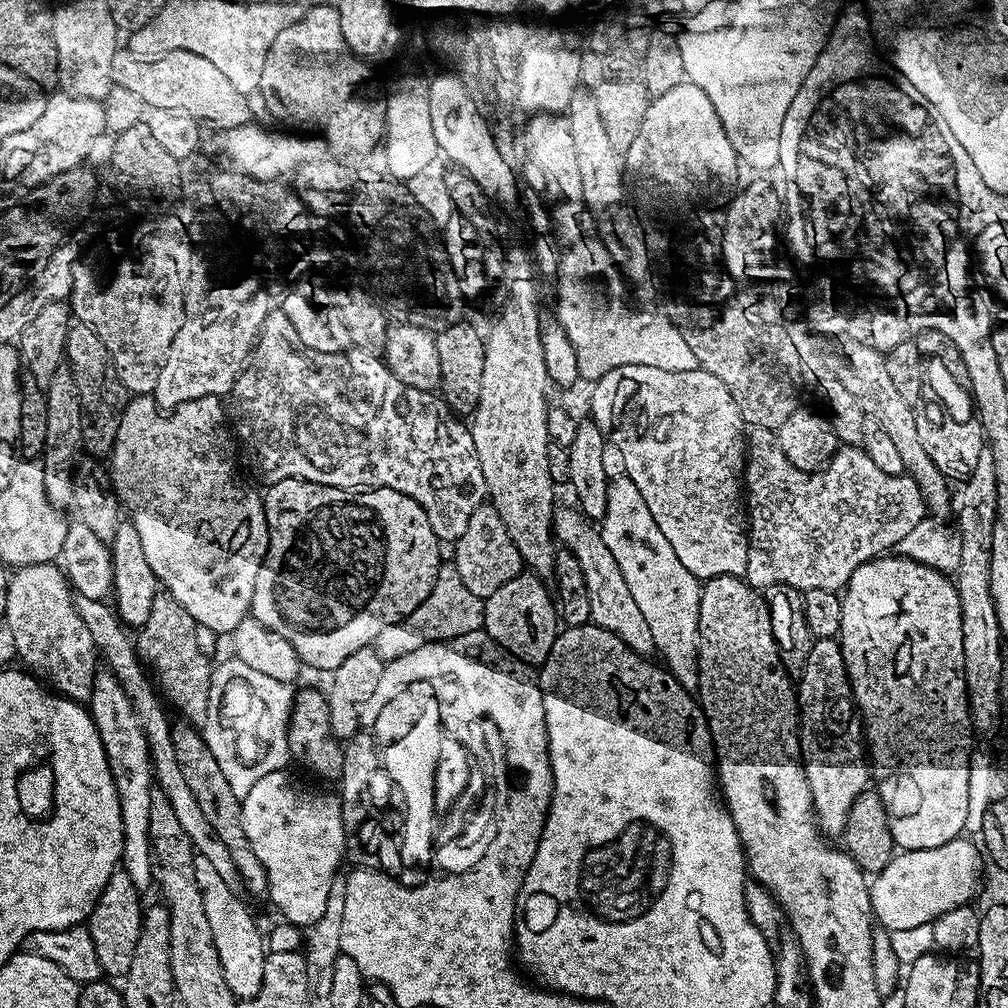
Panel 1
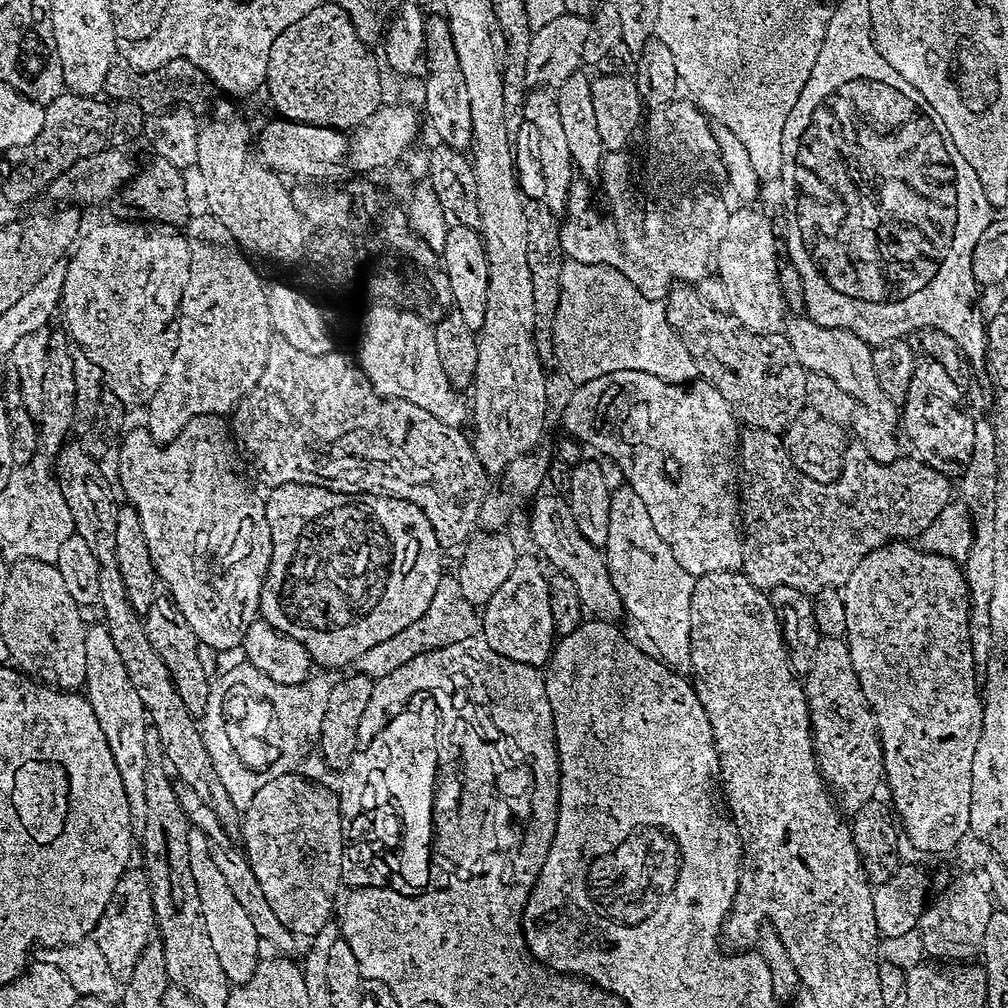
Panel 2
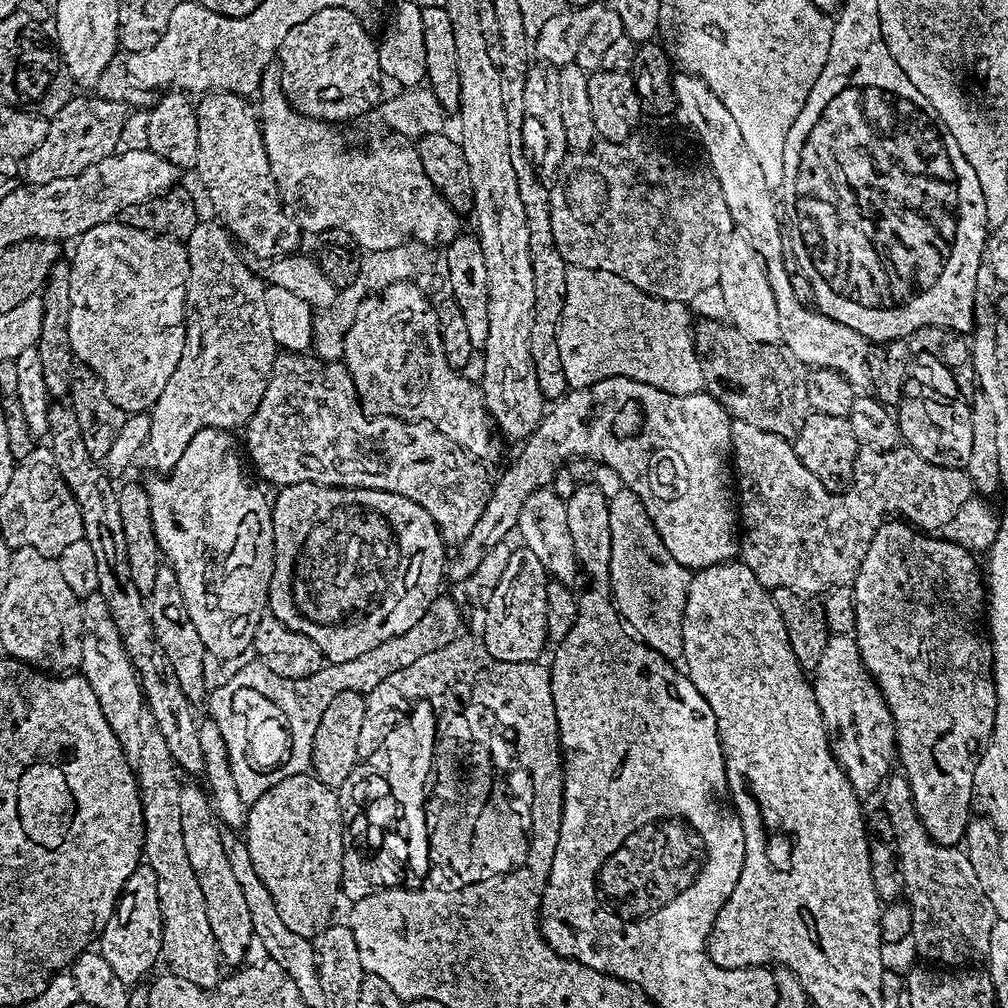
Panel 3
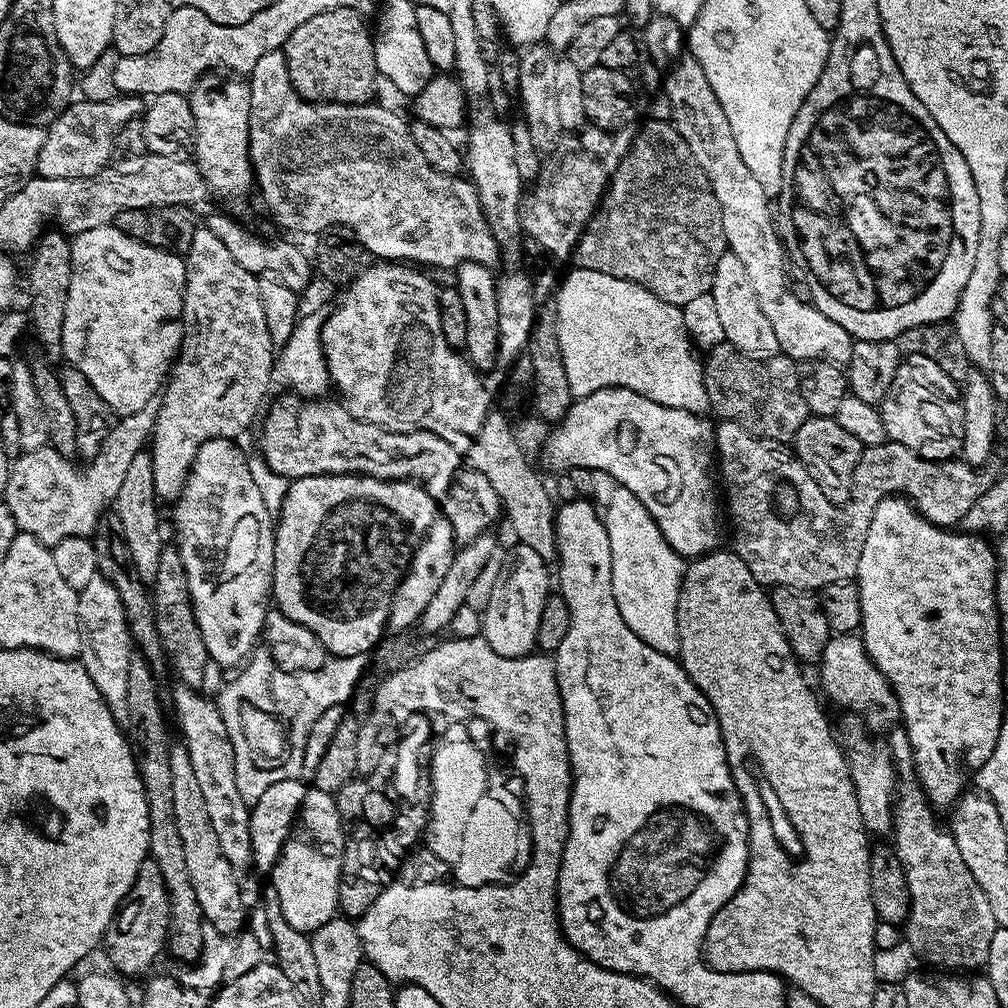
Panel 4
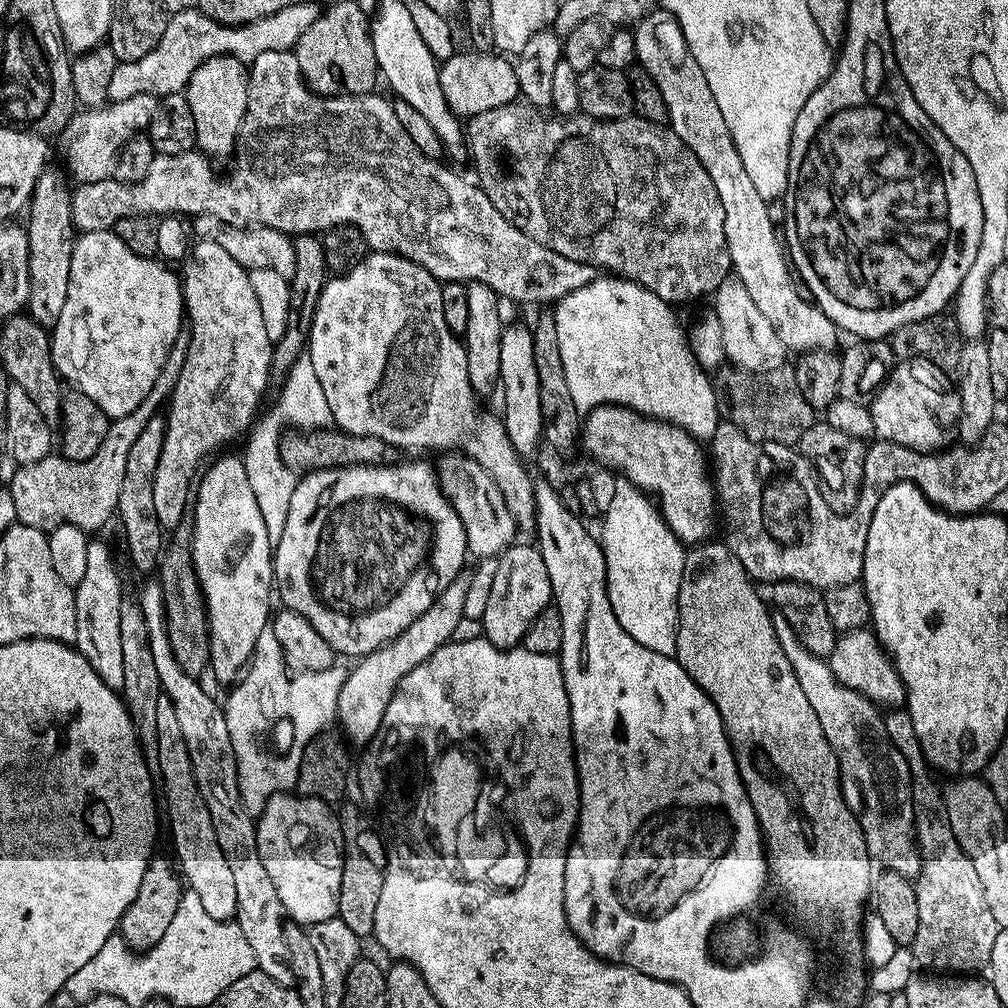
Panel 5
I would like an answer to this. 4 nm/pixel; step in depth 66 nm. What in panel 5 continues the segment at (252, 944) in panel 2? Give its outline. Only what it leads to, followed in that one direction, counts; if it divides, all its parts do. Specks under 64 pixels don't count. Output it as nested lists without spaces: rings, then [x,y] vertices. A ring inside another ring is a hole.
[[[163,694],[158,698],[158,734],[154,768],[159,779],[160,776],[164,779],[162,800],[163,803],[164,800],[168,803],[168,820],[172,823],[172,844],[176,847],[175,859],[187,887],[194,894],[198,894],[198,899],[206,909],[206,914],[210,914],[210,918],[231,921],[236,915],[233,872],[226,862],[225,855],[222,854],[221,847],[218,846],[210,811],[206,808],[198,782],[195,781],[194,766],[191,765],[190,753],[186,748],[174,706],[170,698]]]

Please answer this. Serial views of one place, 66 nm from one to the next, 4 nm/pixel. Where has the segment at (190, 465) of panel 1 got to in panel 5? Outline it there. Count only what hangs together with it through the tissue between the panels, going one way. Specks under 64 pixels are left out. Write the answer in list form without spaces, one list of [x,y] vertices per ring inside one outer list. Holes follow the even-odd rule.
[[[239,455],[224,456],[221,460],[214,461],[209,466],[208,473],[202,476],[199,477],[194,492],[196,517],[192,520],[192,528],[190,527],[192,565],[196,567],[196,577],[208,613],[208,634],[212,638],[210,672],[216,675],[218,683],[232,686],[237,683],[238,677],[252,658],[256,644],[260,643],[259,635],[263,628],[270,624],[268,599],[274,596],[274,542],[268,537],[258,501],[250,490],[246,466]]]

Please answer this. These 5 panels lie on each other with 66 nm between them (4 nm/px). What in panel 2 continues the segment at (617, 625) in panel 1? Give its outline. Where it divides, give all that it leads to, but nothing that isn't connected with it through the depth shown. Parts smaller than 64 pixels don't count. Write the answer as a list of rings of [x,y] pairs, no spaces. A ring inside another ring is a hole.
[[[537,495],[530,504],[532,517],[528,520],[528,532],[532,535],[533,546],[537,548],[535,551],[549,565],[552,563],[559,575],[570,578],[570,582],[574,582],[578,590],[578,598],[589,617],[609,622],[619,621],[619,616],[622,616],[620,595],[616,593],[605,553],[597,545],[590,543],[582,534],[582,530],[578,530],[567,499],[560,497],[559,500],[556,496],[544,495]]]

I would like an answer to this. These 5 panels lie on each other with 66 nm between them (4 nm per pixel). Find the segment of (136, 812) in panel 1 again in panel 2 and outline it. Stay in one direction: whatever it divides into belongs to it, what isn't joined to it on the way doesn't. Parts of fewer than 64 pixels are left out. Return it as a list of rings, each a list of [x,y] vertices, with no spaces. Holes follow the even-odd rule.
[[[103,622],[89,623],[86,627],[86,678],[82,688],[94,710],[94,718],[98,718],[98,726],[102,726],[102,734],[106,734],[106,746],[110,746],[110,754],[114,754],[114,766],[118,768],[118,774],[121,775],[126,802],[133,809],[143,809],[146,802],[144,771],[147,770],[150,763],[149,757],[147,758],[148,748],[144,745],[146,713],[142,706],[142,698],[138,698],[138,690],[134,690],[134,682],[130,682],[130,674],[126,674],[126,666],[122,664],[122,658],[119,656],[117,648],[114,647],[108,628]]]

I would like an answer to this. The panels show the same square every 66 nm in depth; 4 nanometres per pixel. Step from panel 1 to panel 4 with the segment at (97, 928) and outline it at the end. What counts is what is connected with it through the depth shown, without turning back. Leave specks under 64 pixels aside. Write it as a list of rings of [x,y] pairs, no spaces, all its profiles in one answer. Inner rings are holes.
[[[146,859],[142,862],[142,866],[136,875],[134,886],[124,898],[123,904],[120,905],[112,925],[104,933],[102,941],[103,947],[108,947],[108,960],[117,968],[121,977],[140,976],[143,972],[151,973],[153,971],[152,963],[163,953],[166,948],[166,941],[170,931],[170,921],[172,918],[172,905],[168,902],[168,891],[164,885],[162,878],[162,870],[158,866],[158,862],[154,859]]]

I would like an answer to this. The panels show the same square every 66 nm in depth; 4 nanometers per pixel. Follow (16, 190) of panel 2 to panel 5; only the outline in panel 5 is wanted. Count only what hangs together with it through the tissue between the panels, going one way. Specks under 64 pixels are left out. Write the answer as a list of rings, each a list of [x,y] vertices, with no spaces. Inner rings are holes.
[[[134,94],[134,98],[114,100],[102,108],[77,111],[58,137],[64,164],[68,167],[67,175],[73,181],[76,179],[77,185],[109,179],[117,171],[120,148],[147,129],[156,113],[157,103],[157,97],[150,94]]]

